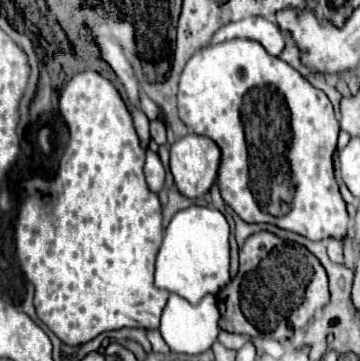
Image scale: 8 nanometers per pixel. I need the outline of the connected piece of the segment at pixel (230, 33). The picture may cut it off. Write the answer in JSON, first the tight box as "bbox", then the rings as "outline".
{"bbox":[210,17,284,57],"outline":[[[250,17],[244,21],[228,23],[214,33],[210,43],[224,43],[230,39],[254,39],[266,49],[266,53],[274,57],[278,57],[284,49],[284,37],[278,25],[272,21],[266,21],[264,17]]]}

